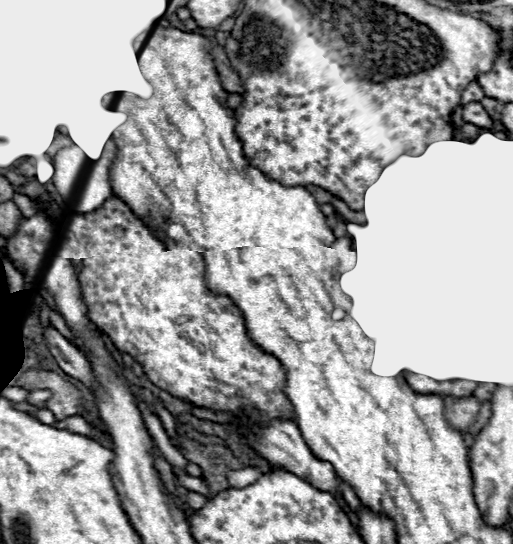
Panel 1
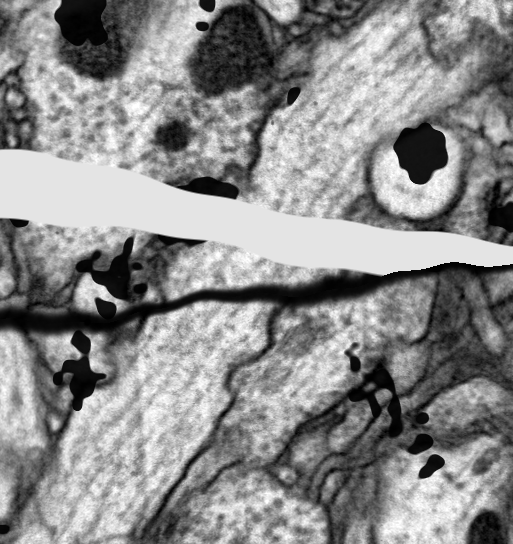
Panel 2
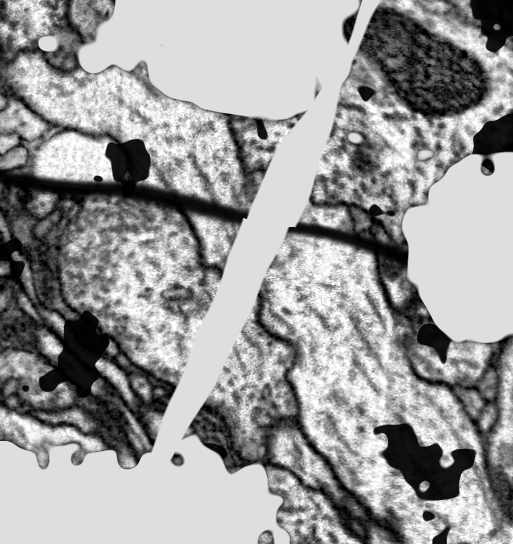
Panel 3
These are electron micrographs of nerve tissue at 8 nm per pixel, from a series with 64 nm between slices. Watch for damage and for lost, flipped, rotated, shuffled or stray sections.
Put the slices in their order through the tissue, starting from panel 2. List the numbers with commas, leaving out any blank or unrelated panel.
2, 3, 1

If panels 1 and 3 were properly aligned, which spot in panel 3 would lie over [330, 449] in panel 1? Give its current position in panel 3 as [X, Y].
[325, 440]

